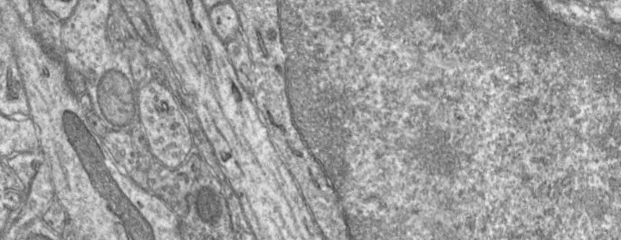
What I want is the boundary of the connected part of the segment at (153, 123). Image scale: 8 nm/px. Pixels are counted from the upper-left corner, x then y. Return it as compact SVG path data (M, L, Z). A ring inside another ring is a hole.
M162 80L142 82L137 92L139 122L142 124L148 150L164 166L175 169L182 165L193 152L192 137L185 116L177 105L174 96Z

